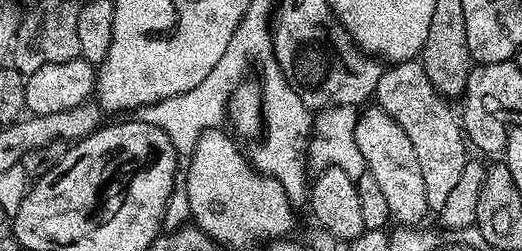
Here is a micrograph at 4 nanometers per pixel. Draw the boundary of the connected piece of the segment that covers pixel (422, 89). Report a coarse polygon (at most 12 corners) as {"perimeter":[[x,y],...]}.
{"perimeter":[[417,59],[373,99],[408,134],[431,213],[468,162],[459,117]]}

